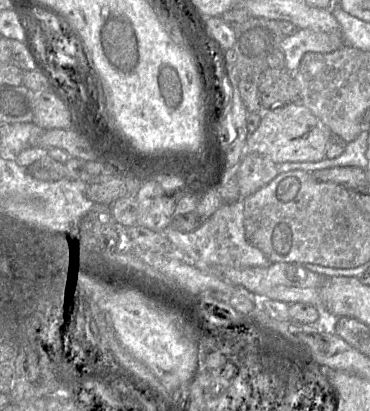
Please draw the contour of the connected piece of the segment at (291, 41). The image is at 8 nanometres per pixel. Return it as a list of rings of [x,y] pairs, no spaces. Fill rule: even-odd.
[[[298,29],[294,35],[283,38],[281,49],[285,56],[286,69],[289,72],[295,72],[306,53],[331,53],[343,45],[341,33],[331,34],[310,29]]]

